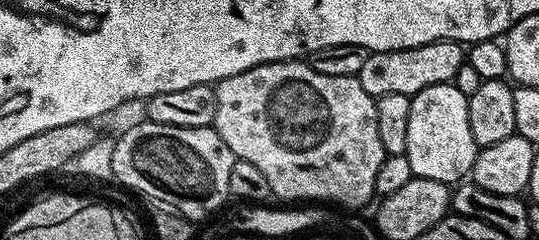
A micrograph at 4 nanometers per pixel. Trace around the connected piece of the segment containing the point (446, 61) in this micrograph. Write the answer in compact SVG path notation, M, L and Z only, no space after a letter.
M434 42L404 50L376 50L368 53L361 72L357 75L361 88L373 99L394 94L415 95L433 84L454 83L457 68L465 64L465 46L462 42Z

